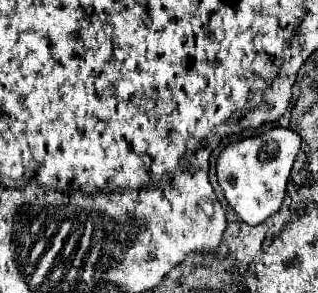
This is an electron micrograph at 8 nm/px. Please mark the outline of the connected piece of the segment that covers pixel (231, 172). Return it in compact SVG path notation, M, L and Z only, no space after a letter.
M274 127L256 137L246 137L226 145L216 161L216 177L224 191L228 205L248 225L260 225L264 219L274 215L284 199L286 181L292 163L300 149L300 135L292 129Z

